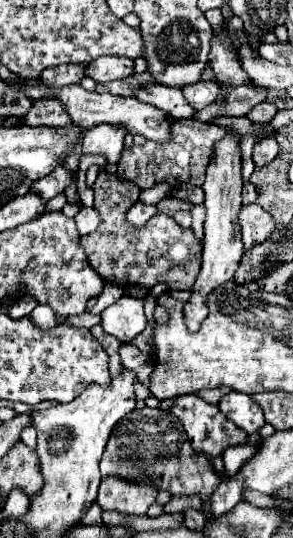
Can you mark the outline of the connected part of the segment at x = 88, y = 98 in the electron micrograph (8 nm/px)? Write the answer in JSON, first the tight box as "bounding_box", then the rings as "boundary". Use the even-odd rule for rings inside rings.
{"bounding_box":[24,84,172,142],"boundary":[[[34,84],[34,86],[26,86],[24,92],[28,98],[32,100],[40,100],[40,98],[62,98],[66,112],[70,114],[72,122],[78,122],[78,126],[84,126],[86,130],[98,124],[112,124],[112,126],[122,126],[126,128],[130,134],[140,134],[146,140],[154,140],[154,142],[170,142],[172,140],[172,132],[170,126],[172,122],[168,120],[168,114],[156,106],[150,104],[142,104],[134,98],[126,98],[126,96],[114,96],[114,94],[98,94],[98,92],[88,92],[84,88],[80,88],[78,84],[74,86],[66,86],[62,90],[46,90],[46,86],[42,84]]]}

